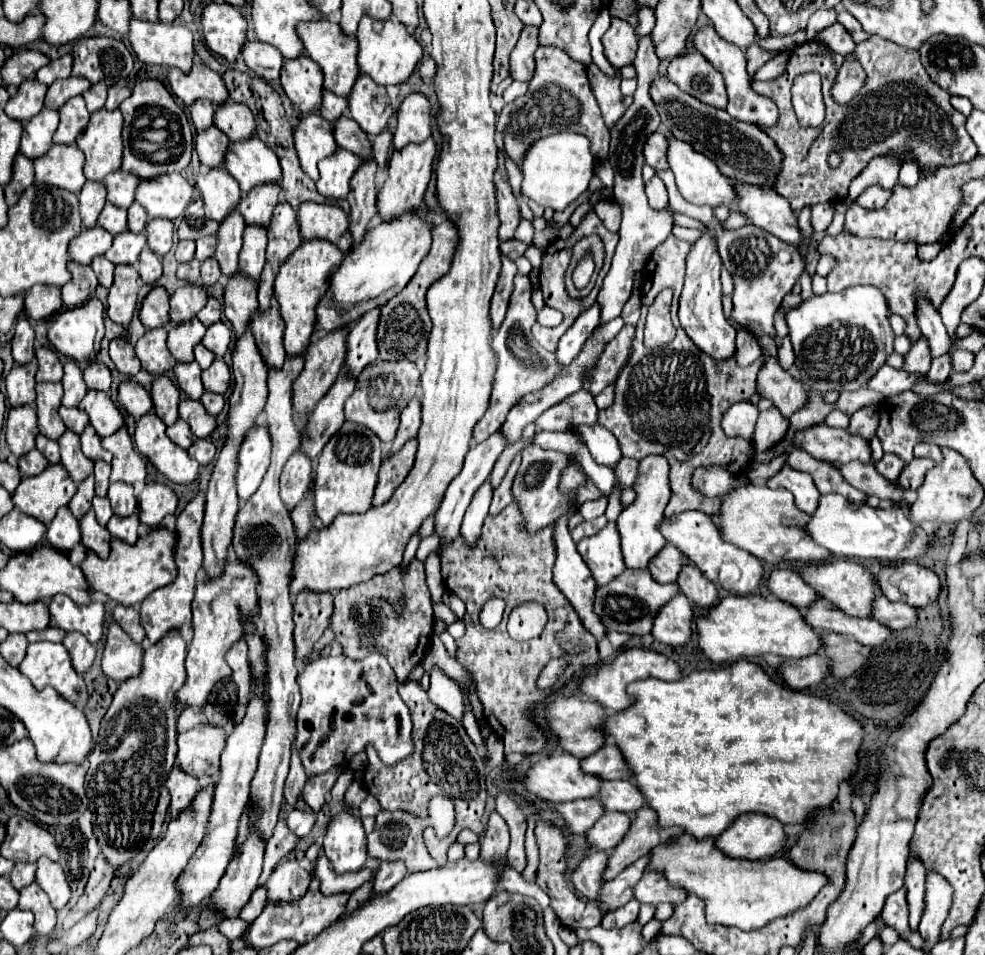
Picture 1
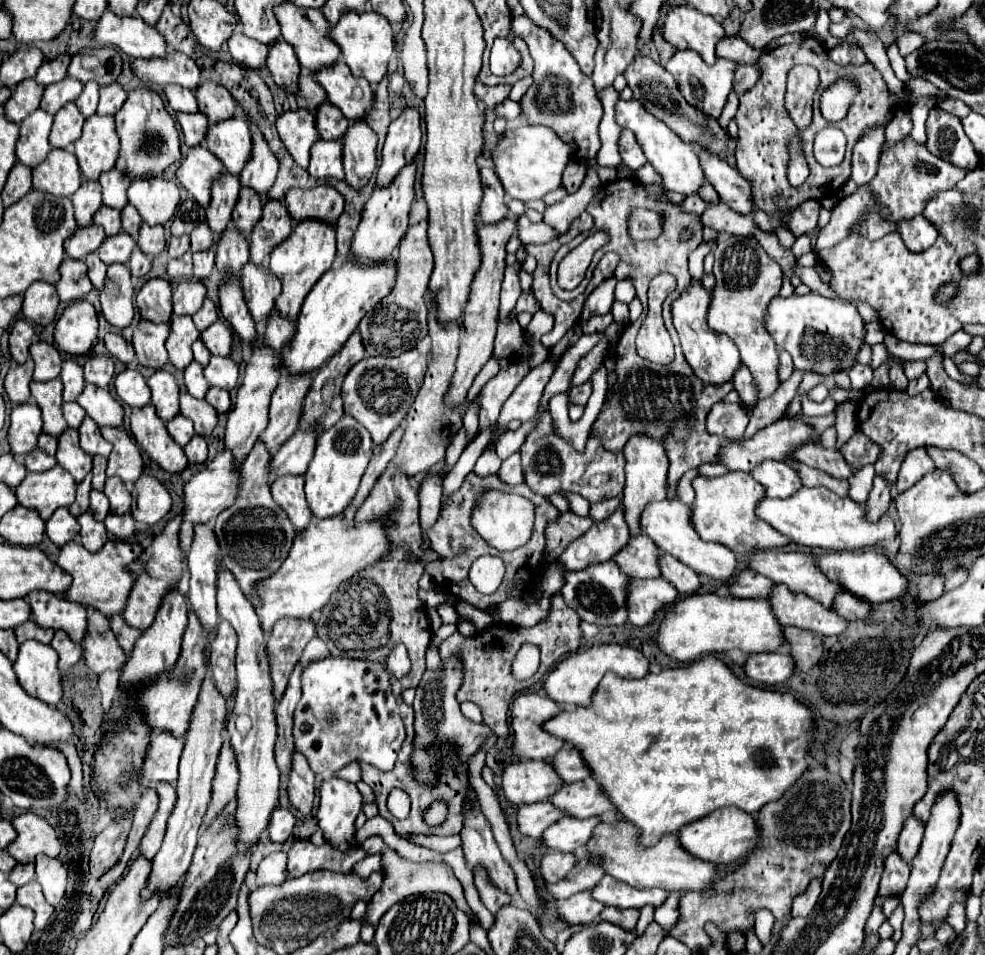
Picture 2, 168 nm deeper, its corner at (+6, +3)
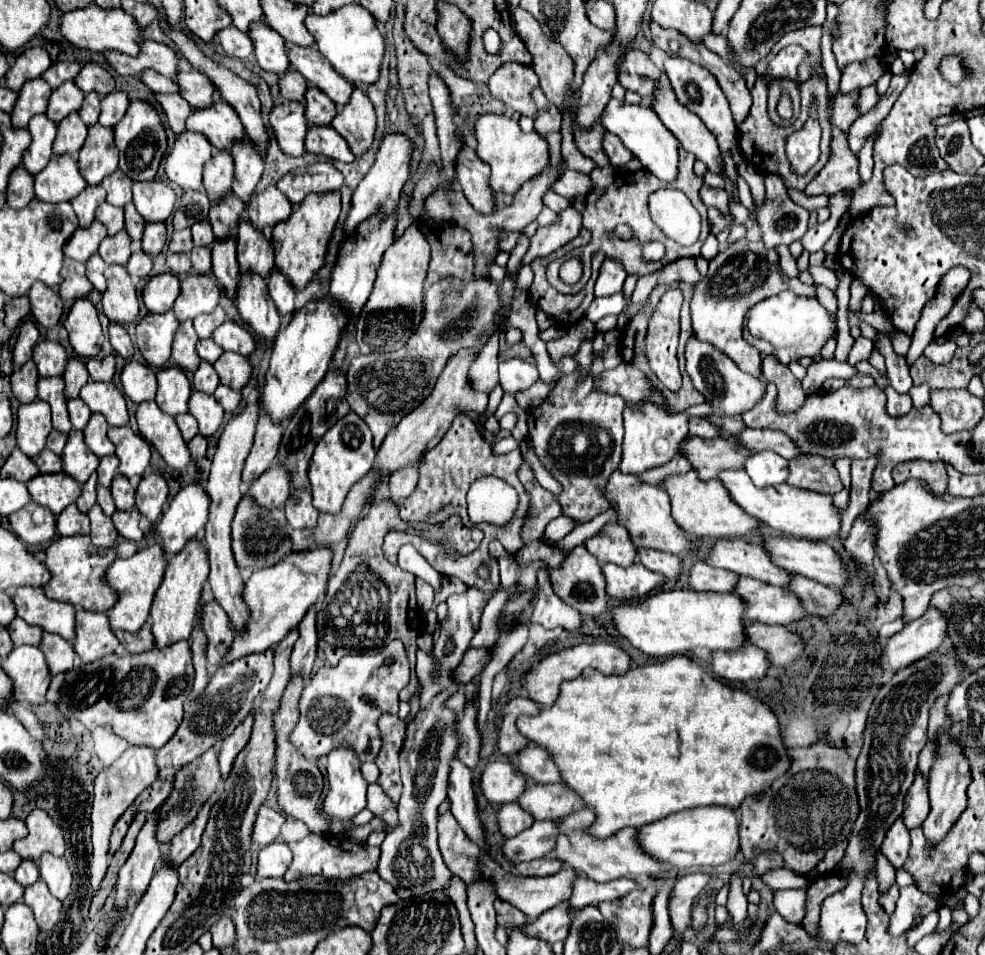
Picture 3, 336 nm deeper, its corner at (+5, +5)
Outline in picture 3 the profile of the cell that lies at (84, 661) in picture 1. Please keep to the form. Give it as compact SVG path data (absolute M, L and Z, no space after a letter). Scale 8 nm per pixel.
M43 633L43 641L41 641L39 647L41 647L41 651L45 651L51 675L65 673L73 667L73 661L75 661L77 653L75 653L75 649L69 641L61 639L61 635Z

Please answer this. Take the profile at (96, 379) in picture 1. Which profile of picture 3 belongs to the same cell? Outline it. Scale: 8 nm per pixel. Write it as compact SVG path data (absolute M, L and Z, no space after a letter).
M93 357L87 361L87 371L93 381L111 381L115 375L115 357Z

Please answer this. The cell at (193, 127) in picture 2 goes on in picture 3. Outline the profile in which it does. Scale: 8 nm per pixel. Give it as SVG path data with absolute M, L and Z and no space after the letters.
M157 95L157 101L161 103L165 115L167 115L167 123L169 127L181 135L187 131L185 121L189 119L189 115L193 113L193 107L189 107L189 103L181 97L181 95Z

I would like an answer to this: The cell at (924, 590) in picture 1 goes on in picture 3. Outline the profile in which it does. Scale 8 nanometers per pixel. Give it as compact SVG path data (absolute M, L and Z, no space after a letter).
M763 537L763 543L769 549L769 553L773 555L773 561L779 567L785 567L789 573L803 575L807 579L815 579L835 589L843 589L847 585L849 571L845 569L841 555L827 543L809 543L809 539L789 539L789 537Z

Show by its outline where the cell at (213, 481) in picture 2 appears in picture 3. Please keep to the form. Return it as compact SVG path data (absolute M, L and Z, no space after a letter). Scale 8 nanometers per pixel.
M199 481L185 485L169 503L167 511L159 519L155 533L165 547L165 555L171 557L179 553L191 539L199 535L199 531L209 521L209 493L201 487Z

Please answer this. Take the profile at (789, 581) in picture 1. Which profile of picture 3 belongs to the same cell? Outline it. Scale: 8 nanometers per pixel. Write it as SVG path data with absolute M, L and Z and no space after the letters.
M697 561L695 567L691 569L689 585L695 591L721 591L721 593L731 593L735 591L739 583L739 575L727 569L717 569L711 567L703 561Z

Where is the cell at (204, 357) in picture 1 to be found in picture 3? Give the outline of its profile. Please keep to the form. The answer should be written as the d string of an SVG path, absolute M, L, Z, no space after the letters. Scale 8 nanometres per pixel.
M199 339L199 341L197 341L197 355L199 355L203 361L215 363L221 353L223 353L223 349L221 349L213 339Z

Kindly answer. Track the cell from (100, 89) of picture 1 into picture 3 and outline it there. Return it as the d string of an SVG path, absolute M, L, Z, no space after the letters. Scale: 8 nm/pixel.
M95 91L87 93L85 99L83 99L83 105L81 105L81 109L77 113L79 113L79 117L81 117L83 123L95 125L97 117L99 117L99 95Z

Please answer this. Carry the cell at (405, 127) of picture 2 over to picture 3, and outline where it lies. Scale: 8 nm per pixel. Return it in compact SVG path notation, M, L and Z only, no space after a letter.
M389 133L381 147L379 147L379 153L377 153L377 161L375 165L371 167L371 171L363 177L363 181L359 183L359 187L355 189L353 193L353 207L351 207L351 213L345 221L345 239L353 233L353 229L365 221L369 215L377 213L379 207L383 207L383 213L393 213L397 203L399 203L399 197L401 197L401 189L405 185L405 181L409 179L409 173L411 173L411 155L413 155L413 141L407 139L403 133Z

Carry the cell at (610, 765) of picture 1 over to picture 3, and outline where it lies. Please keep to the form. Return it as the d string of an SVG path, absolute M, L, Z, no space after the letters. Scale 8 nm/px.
M529 743L519 755L517 755L517 767L529 775L535 783L559 783L561 771L557 763L553 761L553 755L539 745Z

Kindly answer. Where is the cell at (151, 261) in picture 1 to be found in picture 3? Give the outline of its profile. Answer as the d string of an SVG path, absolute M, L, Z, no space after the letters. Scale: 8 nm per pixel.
M141 249L139 251L133 251L129 263L127 263L127 271L133 279L143 279L149 275L151 271L151 257L147 253L143 253Z

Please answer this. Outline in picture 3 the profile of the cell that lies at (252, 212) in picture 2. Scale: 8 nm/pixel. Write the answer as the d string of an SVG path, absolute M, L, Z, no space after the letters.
M247 139L245 143L241 143L241 147L235 147L231 155L237 167L237 175L233 181L233 195L239 197L245 205L249 205L251 195L263 175L263 159L259 159L261 155L257 155L255 147Z

